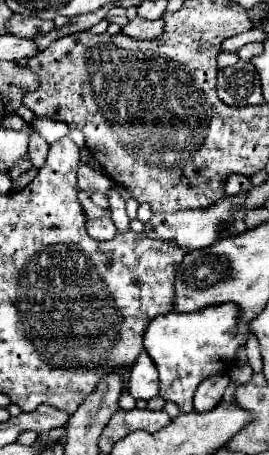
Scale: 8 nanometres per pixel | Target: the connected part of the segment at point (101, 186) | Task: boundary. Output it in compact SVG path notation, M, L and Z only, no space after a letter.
M80 162L80 166L78 166L78 172L76 172L76 176L78 176L78 186L84 190L84 192L102 192L102 194L108 194L108 190L114 186L114 182L108 178L108 176L104 176L102 172L94 172L94 170L90 170L84 162Z

